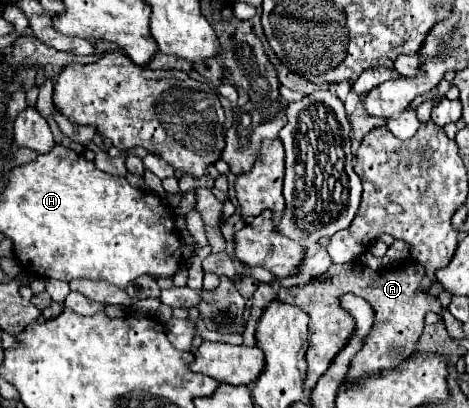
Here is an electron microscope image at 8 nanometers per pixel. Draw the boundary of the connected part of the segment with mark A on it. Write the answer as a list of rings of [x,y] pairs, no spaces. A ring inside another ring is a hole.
[[[410,256],[402,262],[406,266],[392,266],[382,270],[370,270],[358,262],[346,262],[346,264],[332,264],[330,270],[314,282],[308,282],[302,288],[280,288],[278,300],[286,304],[302,306],[306,314],[310,314],[308,324],[308,350],[306,350],[306,362],[308,362],[308,376],[304,382],[306,390],[312,390],[318,382],[318,378],[328,370],[330,362],[336,358],[336,354],[346,346],[350,336],[356,330],[354,318],[340,308],[340,296],[346,292],[352,294],[366,294],[366,302],[374,308],[374,324],[370,334],[364,338],[362,350],[354,356],[350,370],[344,378],[344,384],[358,380],[366,374],[382,372],[390,366],[398,366],[398,362],[406,356],[410,356],[416,350],[416,340],[422,334],[424,328],[424,316],[426,312],[442,312],[440,300],[428,294],[418,294],[418,282],[424,278],[422,266],[418,266]]]

